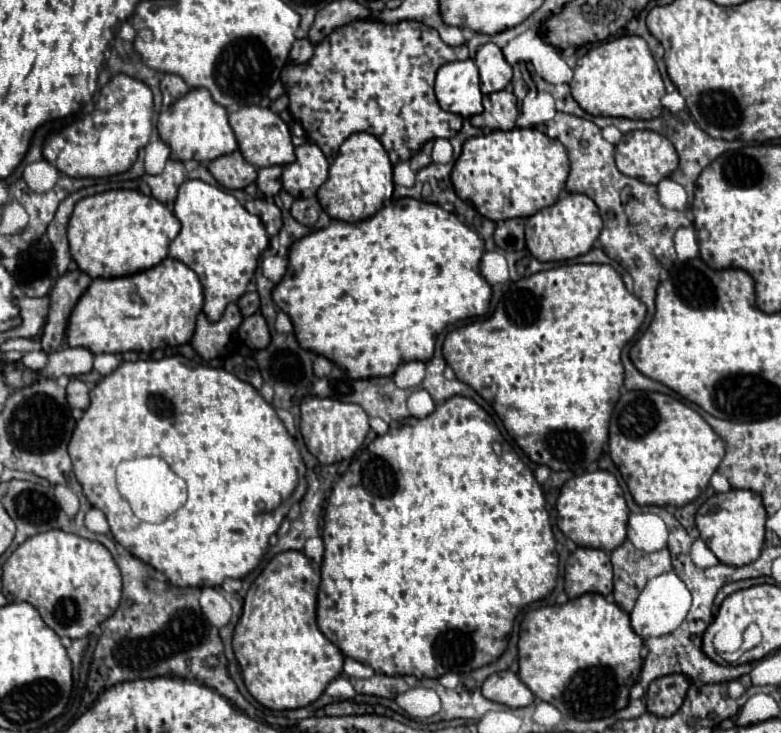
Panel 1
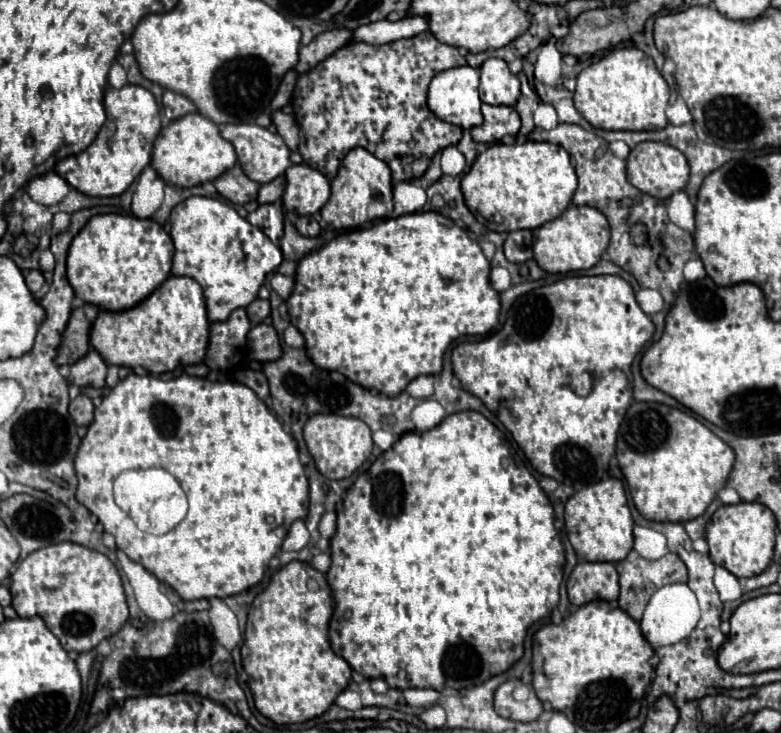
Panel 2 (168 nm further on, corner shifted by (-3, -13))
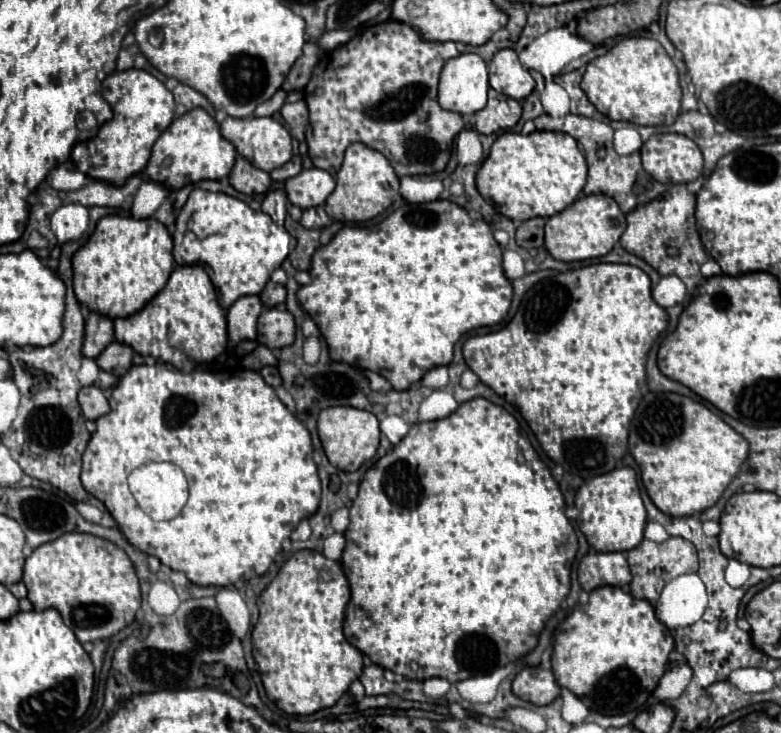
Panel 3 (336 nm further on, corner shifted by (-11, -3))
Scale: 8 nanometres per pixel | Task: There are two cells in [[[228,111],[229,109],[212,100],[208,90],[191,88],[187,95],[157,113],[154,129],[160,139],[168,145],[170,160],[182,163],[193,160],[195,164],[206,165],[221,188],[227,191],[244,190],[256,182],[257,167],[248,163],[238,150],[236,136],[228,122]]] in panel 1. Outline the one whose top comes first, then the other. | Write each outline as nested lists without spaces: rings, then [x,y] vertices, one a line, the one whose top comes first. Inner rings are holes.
[[[191,88],[187,95],[157,113],[154,129],[157,130],[160,139],[168,145],[170,160],[182,163],[193,160],[195,164],[206,165],[217,157],[238,150],[236,136],[228,122],[228,111],[229,109],[212,100],[208,90]]]
[[[239,150],[217,157],[206,166],[219,186],[227,191],[244,190],[257,180],[257,167],[248,163]]]

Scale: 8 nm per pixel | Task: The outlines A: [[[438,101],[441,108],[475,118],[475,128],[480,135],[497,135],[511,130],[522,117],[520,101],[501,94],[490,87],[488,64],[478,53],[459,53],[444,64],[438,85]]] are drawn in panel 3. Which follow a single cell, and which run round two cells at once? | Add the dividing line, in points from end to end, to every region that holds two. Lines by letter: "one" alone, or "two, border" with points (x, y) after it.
A: two, border (489, 86), (487, 88), (486, 103), (472, 114)

